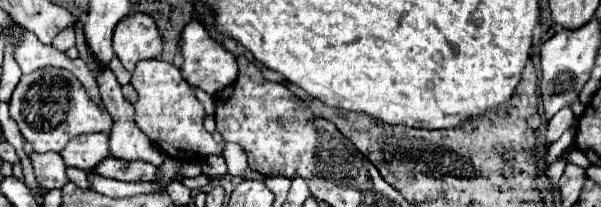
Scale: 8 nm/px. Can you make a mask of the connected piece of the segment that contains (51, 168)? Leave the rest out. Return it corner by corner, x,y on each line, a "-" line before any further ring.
44,152
44,154
30,154
38,184
46,190
62,188
68,182
66,166
62,162
62,156
58,152

